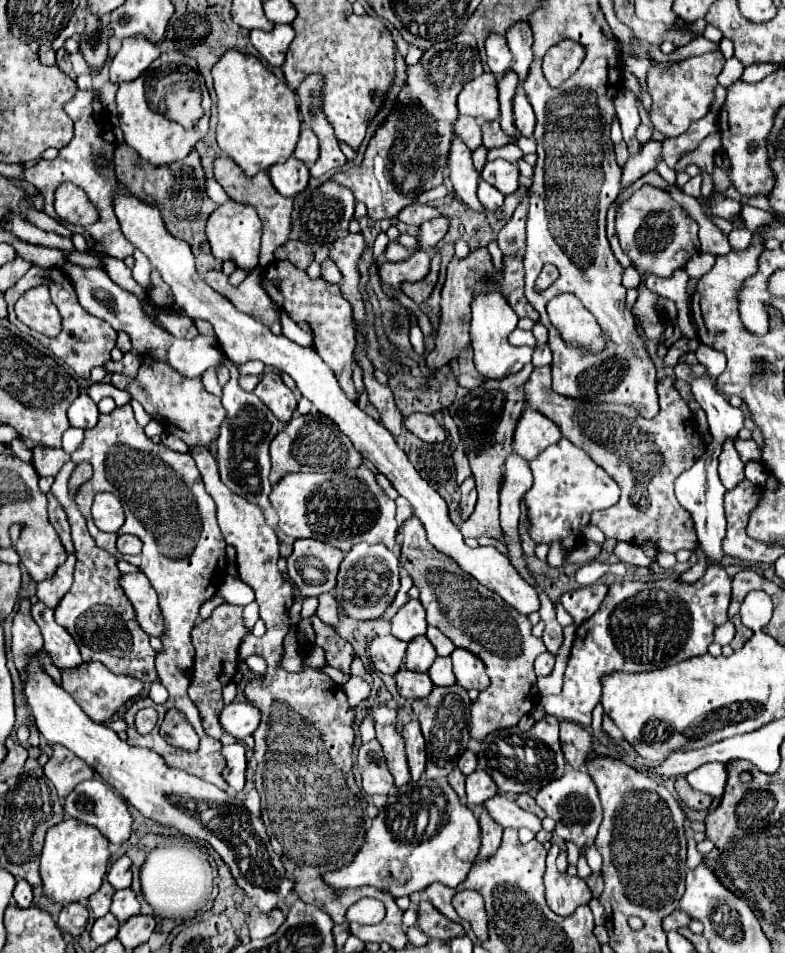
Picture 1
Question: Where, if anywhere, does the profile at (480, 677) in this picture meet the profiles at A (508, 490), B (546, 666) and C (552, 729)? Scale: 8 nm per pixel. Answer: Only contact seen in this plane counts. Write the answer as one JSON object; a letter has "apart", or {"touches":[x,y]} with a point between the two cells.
{"A":"apart","B":"apart","C":"apart"}

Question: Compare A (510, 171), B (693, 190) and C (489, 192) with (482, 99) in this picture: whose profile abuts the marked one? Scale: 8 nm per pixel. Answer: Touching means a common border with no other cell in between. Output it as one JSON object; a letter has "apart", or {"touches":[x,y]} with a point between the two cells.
{"A":"apart","B":"apart","C":"apart"}

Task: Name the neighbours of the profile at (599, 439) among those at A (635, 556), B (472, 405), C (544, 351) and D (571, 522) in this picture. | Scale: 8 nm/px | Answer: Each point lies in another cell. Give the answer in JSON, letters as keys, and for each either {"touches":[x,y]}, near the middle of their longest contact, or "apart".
{"A":{"touches":[629,542]},"B":{"touches":[526,385]},"C":{"touches":[542,366]},"D":{"touches":[603,469]}}

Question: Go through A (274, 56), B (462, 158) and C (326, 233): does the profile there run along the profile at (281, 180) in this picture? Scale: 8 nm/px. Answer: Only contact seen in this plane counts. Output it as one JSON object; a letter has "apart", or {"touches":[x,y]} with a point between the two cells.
{"A":"apart","B":"apart","C":{"touches":[301,192]}}

